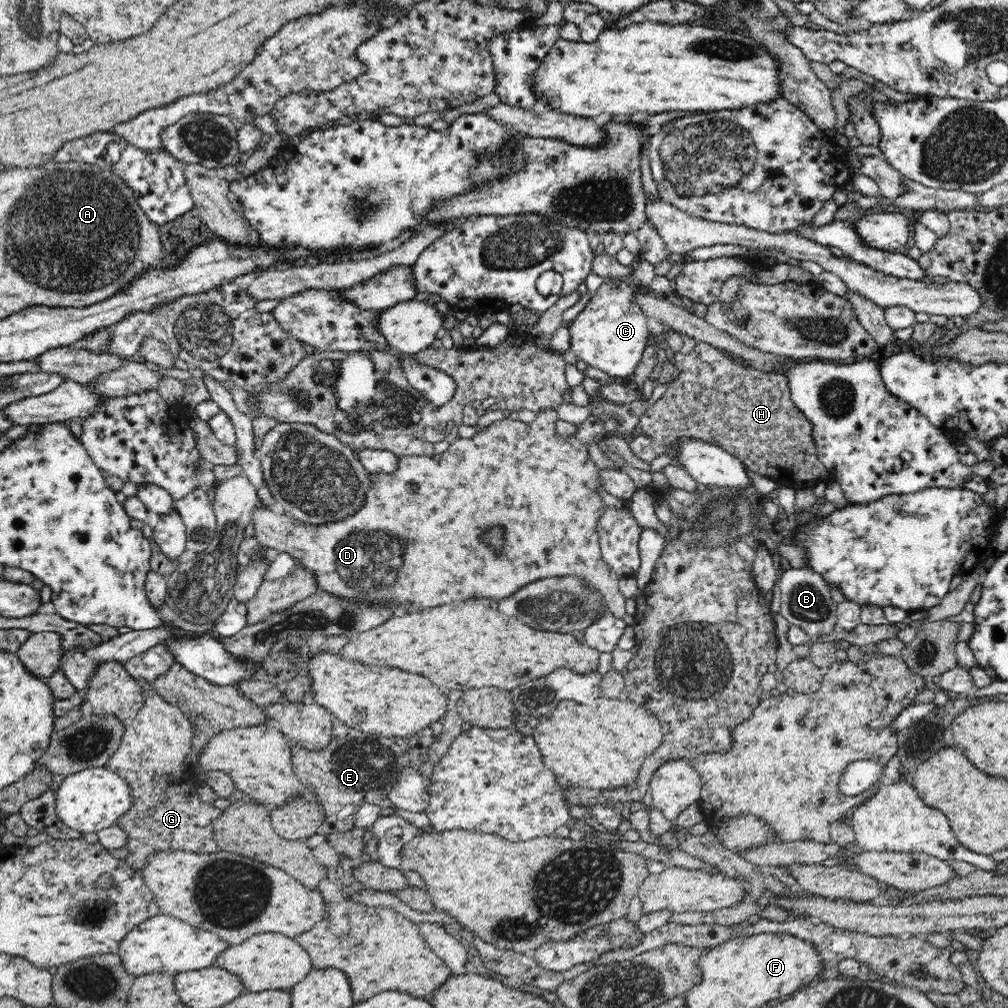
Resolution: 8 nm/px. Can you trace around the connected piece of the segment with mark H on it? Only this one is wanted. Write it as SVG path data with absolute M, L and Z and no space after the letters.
M698 342L680 367L678 376L669 382L662 396L640 417L636 436L628 439L632 452L641 461L649 464L663 454L674 456L674 444L678 438L687 437L718 445L738 457L745 467L783 486L810 489L815 482L826 482L825 479L830 478L817 455L813 424L791 400L789 380L785 374L767 373L740 364L707 342Z

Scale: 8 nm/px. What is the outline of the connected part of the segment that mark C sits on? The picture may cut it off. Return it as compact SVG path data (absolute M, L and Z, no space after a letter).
M607 278L579 315L566 326L571 336L570 347L578 359L623 381L632 379L651 337L647 316L634 303L632 294L628 282L616 283Z

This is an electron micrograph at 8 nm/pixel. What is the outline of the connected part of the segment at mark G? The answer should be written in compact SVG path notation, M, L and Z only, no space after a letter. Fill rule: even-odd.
M154 689L147 692L145 703L140 712L124 725L124 734L118 746L117 752L110 756L105 765L110 771L121 776L130 790L132 804L122 816L115 822L114 826L118 832L126 835L126 856L124 861L128 866L141 872L148 864L149 856L154 853L170 848L172 850L192 851L198 854L217 853L220 851L213 833L213 820L217 819L224 810L214 807L210 803L204 803L198 795L198 788L204 785L197 769L186 765L186 757L192 752L192 737L197 729L194 721L176 705L164 701Z

